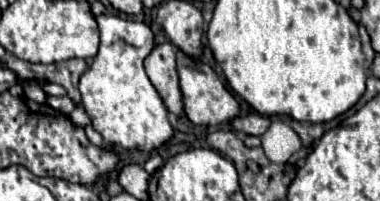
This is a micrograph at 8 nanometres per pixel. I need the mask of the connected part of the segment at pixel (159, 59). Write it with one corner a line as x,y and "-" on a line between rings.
170,42
156,44
152,52
144,60
146,74
158,94
162,96
168,110
176,116
182,114
182,92
178,86
178,72
176,72
176,48

